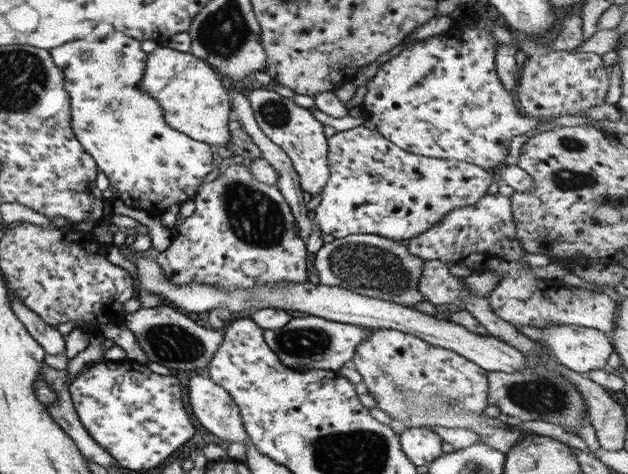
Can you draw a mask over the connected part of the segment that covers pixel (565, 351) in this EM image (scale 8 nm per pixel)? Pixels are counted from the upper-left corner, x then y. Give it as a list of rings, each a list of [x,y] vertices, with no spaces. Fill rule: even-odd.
[[[514,325],[514,327],[530,340],[540,340],[549,353],[556,358],[559,364],[565,365],[568,369],[585,375],[587,372],[602,368],[612,353],[612,348],[604,332],[594,328],[582,327],[579,325],[546,326],[545,328],[532,328],[529,325]]]

